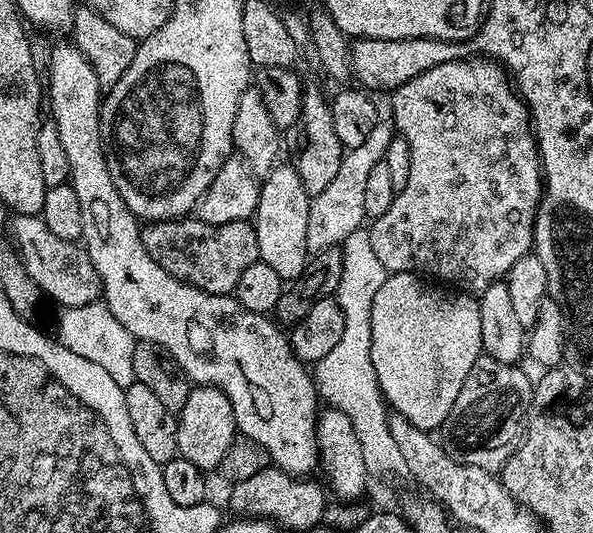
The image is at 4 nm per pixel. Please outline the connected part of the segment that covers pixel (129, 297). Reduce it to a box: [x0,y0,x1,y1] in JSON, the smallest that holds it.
[48,41,320,477]

